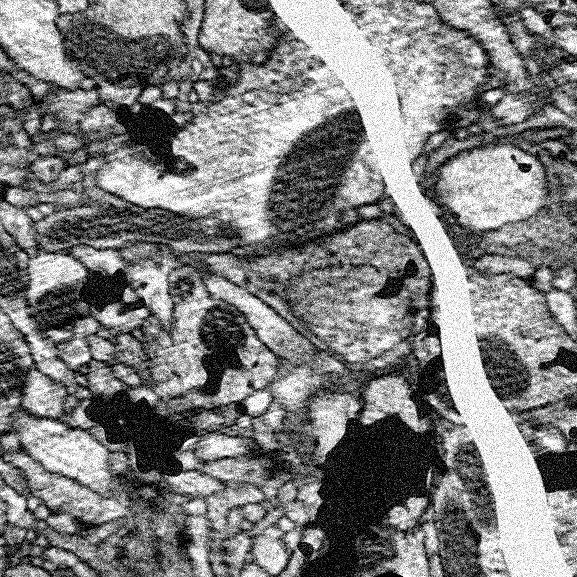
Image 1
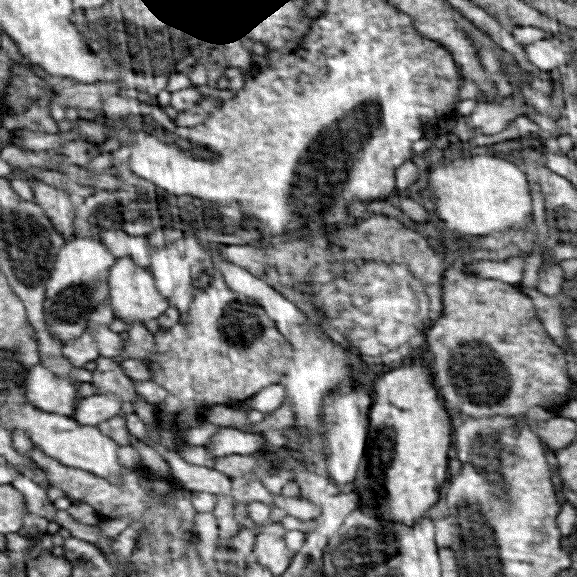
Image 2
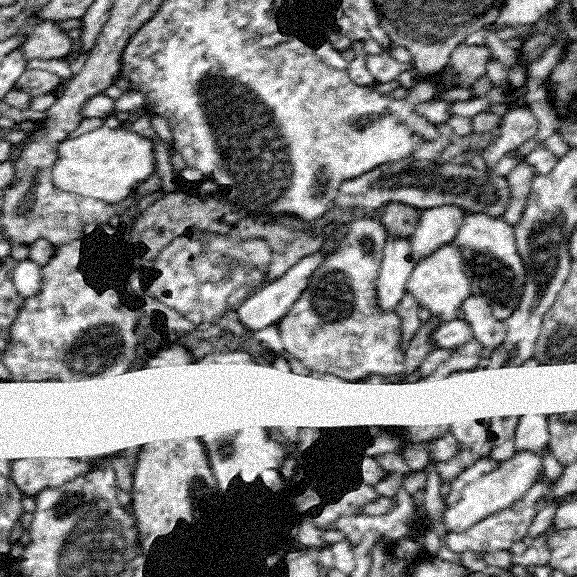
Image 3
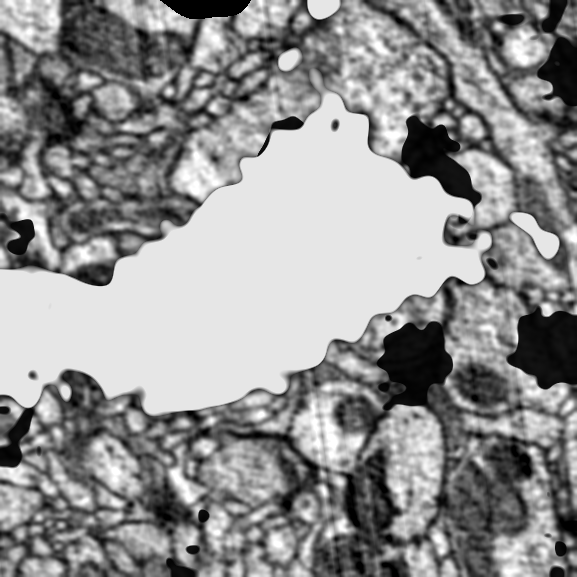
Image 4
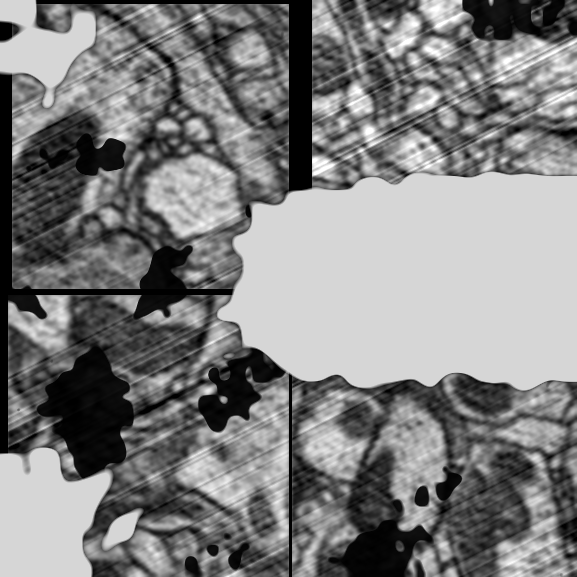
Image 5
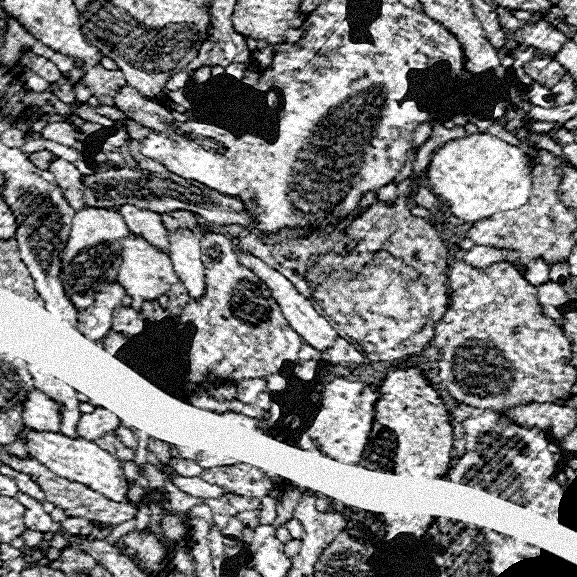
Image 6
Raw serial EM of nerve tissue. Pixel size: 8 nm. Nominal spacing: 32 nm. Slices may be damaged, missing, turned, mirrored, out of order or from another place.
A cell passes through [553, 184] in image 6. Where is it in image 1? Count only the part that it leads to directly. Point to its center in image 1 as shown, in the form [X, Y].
[548, 233]

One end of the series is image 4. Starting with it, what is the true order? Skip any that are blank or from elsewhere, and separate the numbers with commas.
4, 5, 3, 6, 1, 2

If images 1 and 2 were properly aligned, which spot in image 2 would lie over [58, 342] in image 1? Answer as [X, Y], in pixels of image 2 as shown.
[67, 338]

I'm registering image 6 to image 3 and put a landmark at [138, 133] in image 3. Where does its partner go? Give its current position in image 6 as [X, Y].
[443, 142]

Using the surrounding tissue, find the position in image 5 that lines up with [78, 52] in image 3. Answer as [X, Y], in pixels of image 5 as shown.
[220, 61]

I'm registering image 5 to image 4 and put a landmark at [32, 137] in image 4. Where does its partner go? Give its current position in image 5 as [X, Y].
[40, 432]

